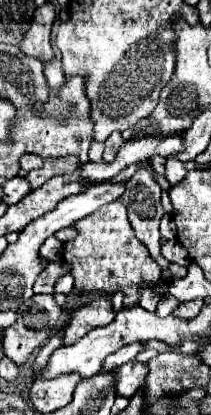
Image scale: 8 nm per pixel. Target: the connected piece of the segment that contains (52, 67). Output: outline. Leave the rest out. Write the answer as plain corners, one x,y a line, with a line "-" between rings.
54,58
54,60
44,64
44,76
46,76
48,86
54,88
54,92
58,92
58,88
64,82
64,70
62,70
62,64
60,64
58,58

